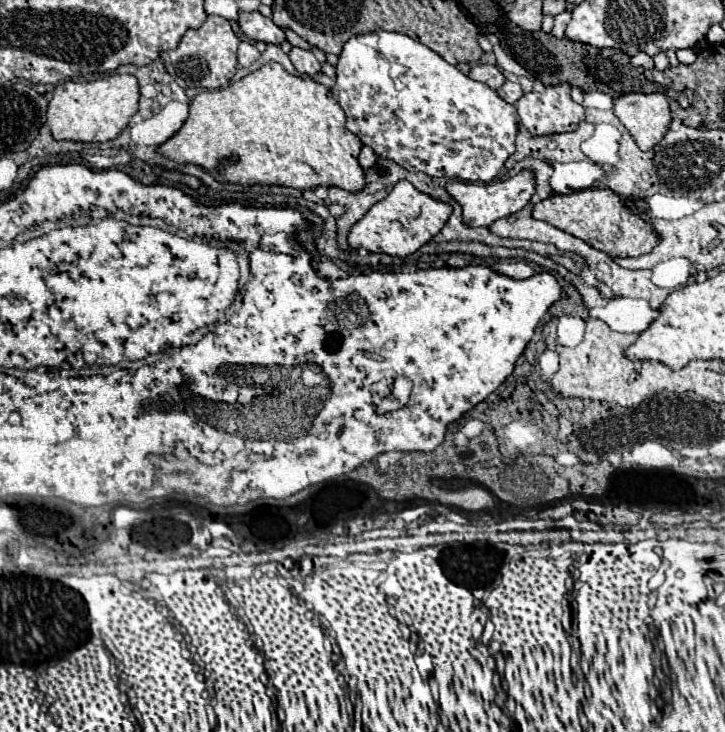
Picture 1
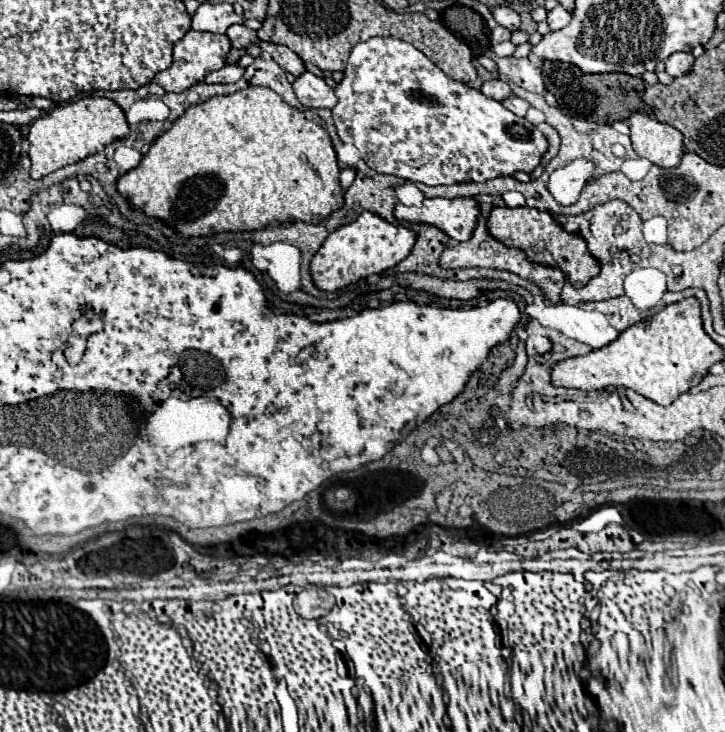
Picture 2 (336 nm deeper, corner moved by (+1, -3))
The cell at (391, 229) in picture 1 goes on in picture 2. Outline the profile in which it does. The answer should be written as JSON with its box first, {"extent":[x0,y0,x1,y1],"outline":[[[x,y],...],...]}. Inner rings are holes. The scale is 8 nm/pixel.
{"extent":[311,211,417,291],"outline":[[[363,211],[353,223],[335,229],[325,239],[325,243],[311,261],[313,281],[323,291],[335,291],[349,283],[359,281],[361,277],[383,273],[401,263],[411,253],[415,241],[417,233],[413,229],[403,225],[393,225],[371,211]]]}

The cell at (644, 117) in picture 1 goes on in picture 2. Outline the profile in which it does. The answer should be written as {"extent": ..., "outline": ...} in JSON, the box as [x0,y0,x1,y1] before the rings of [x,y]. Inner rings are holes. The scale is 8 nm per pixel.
{"extent":[629,113,683,167],"outline":[[[633,113],[629,119],[631,143],[639,157],[649,159],[659,167],[675,167],[683,155],[683,135],[649,115]]]}

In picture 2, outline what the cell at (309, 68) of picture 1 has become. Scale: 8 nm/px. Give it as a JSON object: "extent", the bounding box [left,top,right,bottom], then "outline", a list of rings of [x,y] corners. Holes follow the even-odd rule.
{"extent":[293,71,337,109],"outline":[[[305,71],[303,75],[299,75],[293,81],[293,89],[295,89],[297,99],[303,103],[303,107],[333,109],[337,105],[337,97],[335,97],[333,89],[325,83],[325,79],[317,77],[309,71]]]}

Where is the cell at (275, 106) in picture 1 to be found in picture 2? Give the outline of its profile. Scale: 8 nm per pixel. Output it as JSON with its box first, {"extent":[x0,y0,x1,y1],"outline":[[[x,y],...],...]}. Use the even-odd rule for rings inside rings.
{"extent":[117,87,345,235],"outline":[[[247,87],[241,89],[237,93],[231,95],[215,95],[203,103],[191,105],[179,119],[173,121],[173,127],[169,131],[165,131],[147,151],[147,155],[143,157],[143,161],[127,171],[125,175],[121,175],[121,179],[117,181],[117,189],[121,195],[125,195],[129,199],[129,203],[133,207],[143,209],[147,215],[151,217],[159,217],[163,219],[167,225],[171,225],[175,231],[179,231],[181,235],[209,235],[215,231],[253,231],[253,229],[261,229],[267,227],[271,223],[287,223],[287,221],[305,221],[305,223],[321,223],[327,215],[331,215],[333,211],[341,209],[345,199],[343,199],[343,189],[339,183],[339,165],[337,165],[337,155],[331,143],[331,137],[327,133],[325,123],[321,121],[321,117],[313,111],[313,109],[295,109],[291,105],[287,105],[273,89],[269,87]]]}

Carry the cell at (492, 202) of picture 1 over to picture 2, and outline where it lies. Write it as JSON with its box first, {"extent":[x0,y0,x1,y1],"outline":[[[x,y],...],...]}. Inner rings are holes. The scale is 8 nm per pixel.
{"extent":[395,197,481,241],"outline":[[[435,197],[423,199],[419,207],[397,203],[395,217],[409,223],[429,223],[445,231],[455,241],[469,241],[477,227],[477,219],[481,217],[481,209],[475,197]]]}

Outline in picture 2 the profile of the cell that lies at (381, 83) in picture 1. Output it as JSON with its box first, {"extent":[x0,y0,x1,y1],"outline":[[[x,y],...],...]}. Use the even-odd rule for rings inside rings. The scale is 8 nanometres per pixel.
{"extent":[333,37,547,185],"outline":[[[371,37],[371,39],[363,41],[363,43],[357,43],[353,47],[351,55],[349,55],[349,61],[347,61],[347,67],[345,67],[343,73],[345,73],[343,81],[335,87],[335,95],[339,99],[339,103],[333,109],[333,121],[335,121],[335,127],[337,127],[337,135],[339,135],[339,139],[343,143],[355,145],[359,149],[359,153],[363,155],[363,161],[377,173],[395,175],[395,177],[403,177],[403,179],[415,181],[415,183],[419,181],[419,183],[425,183],[425,185],[453,185],[453,183],[463,183],[463,181],[485,183],[485,181],[501,177],[501,175],[513,175],[515,171],[531,173],[539,165],[541,157],[547,151],[545,135],[535,125],[531,125],[525,117],[517,117],[515,113],[505,109],[499,101],[485,97],[481,91],[477,91],[477,89],[473,89],[473,87],[469,87],[469,85],[465,85],[461,81],[451,79],[431,59],[427,59],[425,53],[421,53],[411,43],[405,43],[401,39],[395,39],[395,37]]]}

